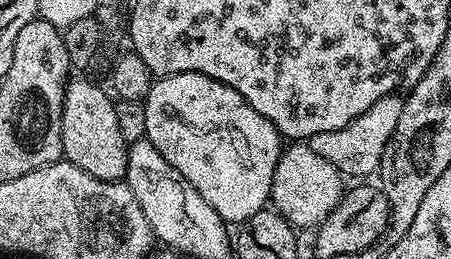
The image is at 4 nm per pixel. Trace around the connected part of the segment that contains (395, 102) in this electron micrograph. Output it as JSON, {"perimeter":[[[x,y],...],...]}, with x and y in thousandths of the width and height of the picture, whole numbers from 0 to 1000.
{"perimeter":[[[863,371],[843,378],[818,425],[803,432],[776,479],[749,494],[741,510],[698,517],[687,537],[692,579],[705,595],[736,649],[754,653],[763,672],[825,672],[843,649],[843,622],[851,598],[856,556],[882,494],[882,448],[891,448],[894,390],[885,375]]]}

